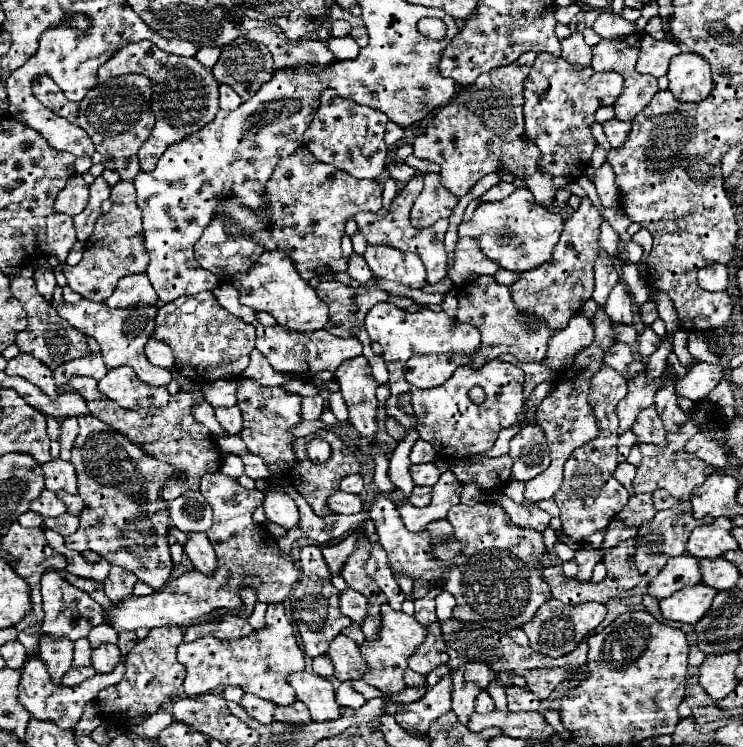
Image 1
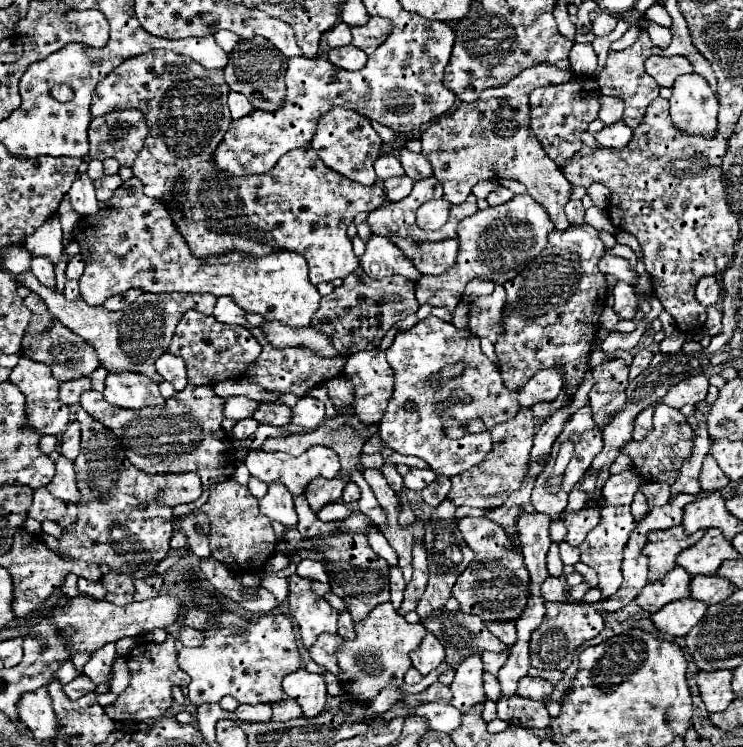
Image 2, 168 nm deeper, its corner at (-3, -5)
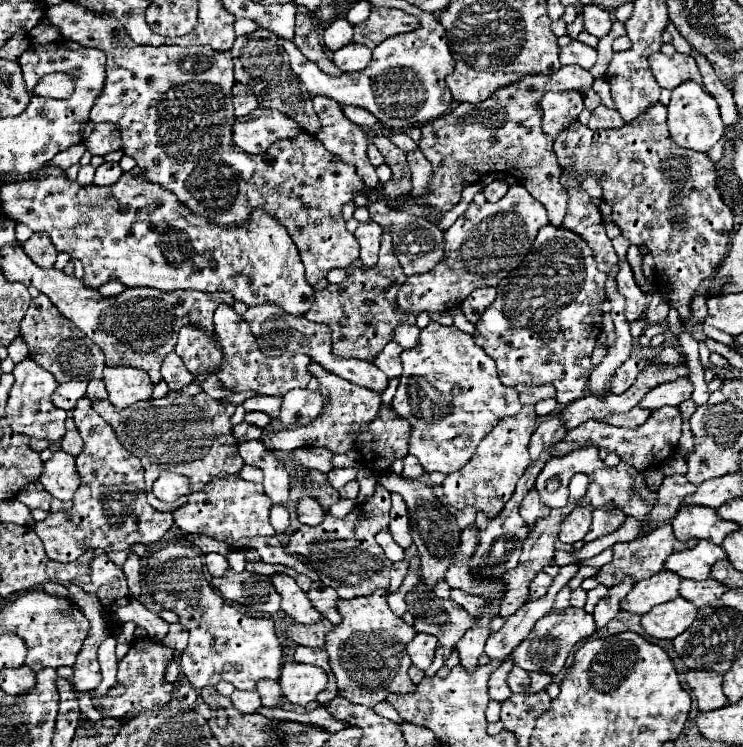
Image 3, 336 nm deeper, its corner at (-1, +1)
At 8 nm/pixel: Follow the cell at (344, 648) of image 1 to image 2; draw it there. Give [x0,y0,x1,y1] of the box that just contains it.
[311,635,343,675]

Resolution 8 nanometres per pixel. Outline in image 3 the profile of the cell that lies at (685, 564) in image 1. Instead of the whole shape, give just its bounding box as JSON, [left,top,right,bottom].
[621,571,681,615]

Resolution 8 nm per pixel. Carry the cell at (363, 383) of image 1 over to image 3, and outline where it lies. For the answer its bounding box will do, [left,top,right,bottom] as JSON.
[375,341,403,379]

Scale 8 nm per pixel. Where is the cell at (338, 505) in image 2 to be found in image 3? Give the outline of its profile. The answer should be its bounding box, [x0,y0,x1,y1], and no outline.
[297,497,325,525]

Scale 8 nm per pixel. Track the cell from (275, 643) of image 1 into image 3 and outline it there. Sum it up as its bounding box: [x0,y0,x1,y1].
[141,543,283,691]

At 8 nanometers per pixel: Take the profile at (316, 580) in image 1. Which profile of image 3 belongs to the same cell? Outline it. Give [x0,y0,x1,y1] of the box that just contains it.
[271,575,323,623]

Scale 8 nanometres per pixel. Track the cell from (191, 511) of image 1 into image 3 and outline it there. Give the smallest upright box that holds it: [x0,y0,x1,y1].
[203,553,229,577]

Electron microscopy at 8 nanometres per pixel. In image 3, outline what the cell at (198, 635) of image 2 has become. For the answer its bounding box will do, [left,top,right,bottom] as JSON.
[161,623,189,655]

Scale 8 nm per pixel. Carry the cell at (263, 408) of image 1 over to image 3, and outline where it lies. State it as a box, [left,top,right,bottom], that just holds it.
[245,411,271,429]

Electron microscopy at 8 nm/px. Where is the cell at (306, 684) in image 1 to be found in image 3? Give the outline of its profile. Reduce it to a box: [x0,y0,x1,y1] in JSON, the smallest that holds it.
[279,661,327,705]

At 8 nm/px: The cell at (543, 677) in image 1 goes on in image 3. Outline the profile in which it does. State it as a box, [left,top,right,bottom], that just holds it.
[507,667,529,693]

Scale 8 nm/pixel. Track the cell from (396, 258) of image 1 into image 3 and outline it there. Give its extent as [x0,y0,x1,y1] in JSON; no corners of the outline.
[355,221,381,267]

